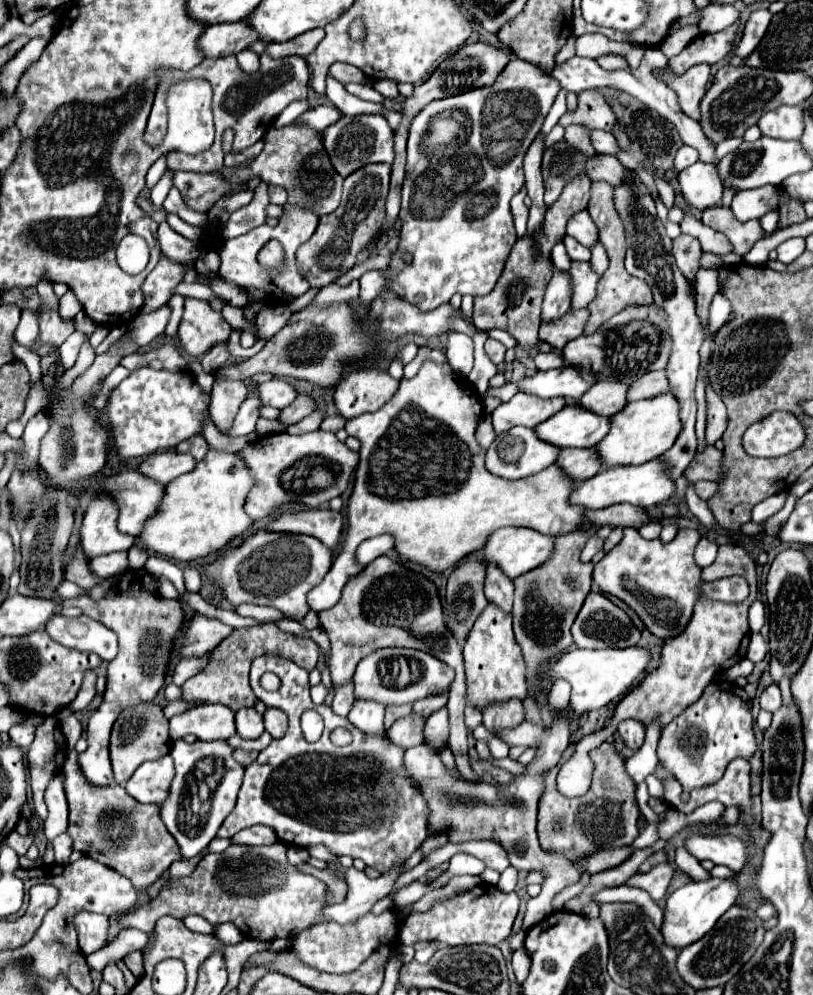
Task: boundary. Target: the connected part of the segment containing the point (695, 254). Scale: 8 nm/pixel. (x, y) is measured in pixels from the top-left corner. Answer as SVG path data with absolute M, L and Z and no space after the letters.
M679 235L675 241L673 241L673 257L679 265L679 269L685 273L685 277L689 281L695 281L695 273L699 269L697 261L701 257L701 245L695 237L691 235Z

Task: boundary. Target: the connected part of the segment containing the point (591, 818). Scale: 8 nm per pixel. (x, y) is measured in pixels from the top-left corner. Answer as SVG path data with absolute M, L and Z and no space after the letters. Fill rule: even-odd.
M603 743L601 747L591 751L591 759L595 763L593 783L591 783L591 789L583 797L569 799L557 791L555 777L557 777L559 767L547 773L547 781L545 781L547 787L541 797L539 823L537 823L541 847L543 851L549 851L549 853L551 851L563 853L569 861L587 857L589 853L597 849L631 845L635 837L639 835L639 829L637 829L639 809L635 803L635 781L625 773L623 757L613 749L613 745ZM557 823L561 825L561 829L555 829Z

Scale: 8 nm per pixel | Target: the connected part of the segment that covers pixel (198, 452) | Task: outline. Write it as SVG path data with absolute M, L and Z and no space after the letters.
M195 437L193 441L183 441L183 443L179 443L179 445L175 447L177 453L189 453L189 455L193 455L195 461L201 461L201 459L205 457L207 449L209 449L209 447L207 447L207 441L205 441L203 437Z

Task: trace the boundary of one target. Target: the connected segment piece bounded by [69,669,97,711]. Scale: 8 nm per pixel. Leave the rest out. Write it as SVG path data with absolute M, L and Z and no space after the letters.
M85 671L85 677L83 677L83 685L81 685L81 689L79 689L79 695L75 697L75 701L69 705L73 711L81 711L81 709L85 709L89 703L91 703L91 699L95 697L95 681L97 681L97 673L95 671Z

